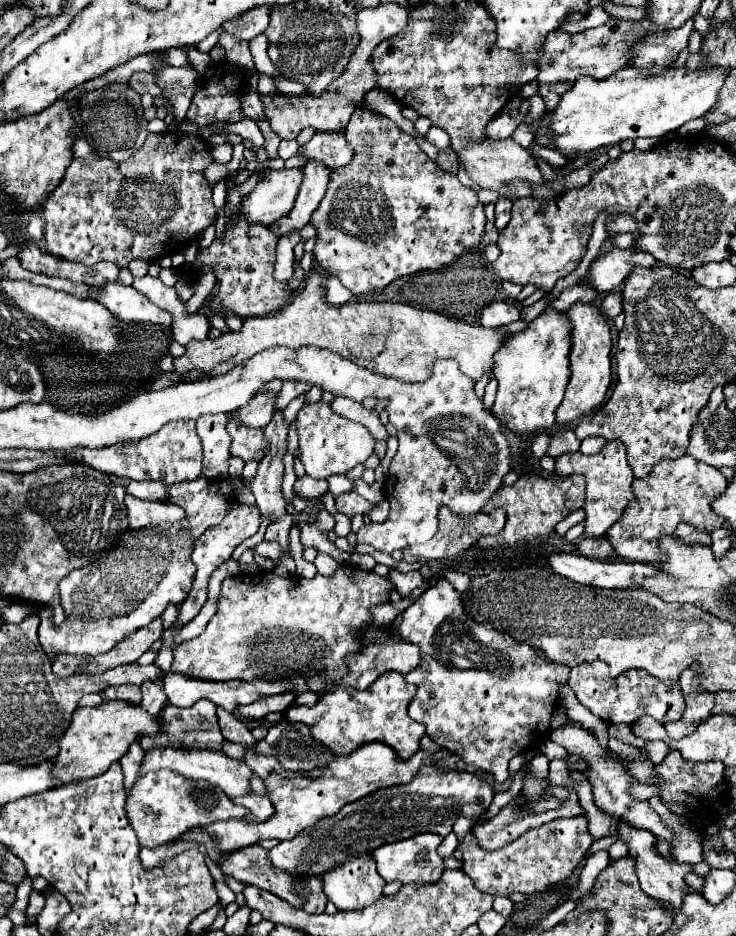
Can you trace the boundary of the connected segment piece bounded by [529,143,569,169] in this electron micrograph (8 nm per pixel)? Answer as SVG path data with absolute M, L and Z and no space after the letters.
M535 143L532 144L529 152L537 154L539 157L545 161L548 161L551 165L557 168L566 169L569 165L568 159L560 153L549 148L545 148L545 150L539 150Z

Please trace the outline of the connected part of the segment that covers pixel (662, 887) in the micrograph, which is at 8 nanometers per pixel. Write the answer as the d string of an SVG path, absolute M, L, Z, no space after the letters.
M618 820L618 822L616 822L616 836L628 844L630 858L634 858L634 864L636 864L636 874L638 874L638 880L640 880L640 888L642 888L648 896L660 898L662 902L672 904L672 906L674 906L674 912L678 912L678 906L682 904L682 898L686 896L686 882L684 882L684 876L692 870L692 866L690 866L690 864L680 864L680 862L676 862L676 860L666 860L664 856L660 856L658 850L656 850L658 838L656 838L654 834L650 834L648 830L630 826L630 824L624 822L624 820Z

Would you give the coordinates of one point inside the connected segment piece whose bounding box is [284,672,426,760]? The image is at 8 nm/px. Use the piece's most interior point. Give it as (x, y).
(345, 719)

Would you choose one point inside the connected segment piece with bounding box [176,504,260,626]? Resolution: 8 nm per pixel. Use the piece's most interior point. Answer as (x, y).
(218, 542)

